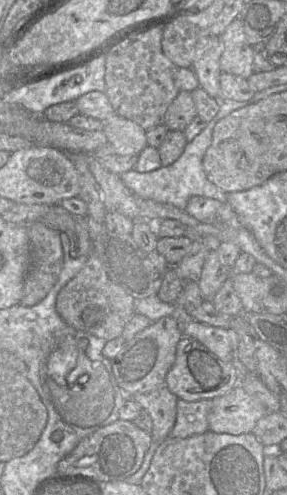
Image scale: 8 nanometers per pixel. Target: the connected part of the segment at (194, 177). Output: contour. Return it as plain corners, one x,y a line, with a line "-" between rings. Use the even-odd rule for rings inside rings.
218,99
219,111
215,117
209,121
206,127
185,146
182,155
174,163
168,166
161,166
160,168
140,173
135,169
131,169
120,176
122,182
130,189
130,191
137,197
146,200
153,200
161,203
171,204
179,209
184,210
189,199
193,196
202,196
216,199
222,203
227,202
227,193
218,188
215,184
208,180
203,169
204,155
211,145
212,133
215,124
223,117
230,114
232,111
243,108
252,104
247,101
235,101
229,99

